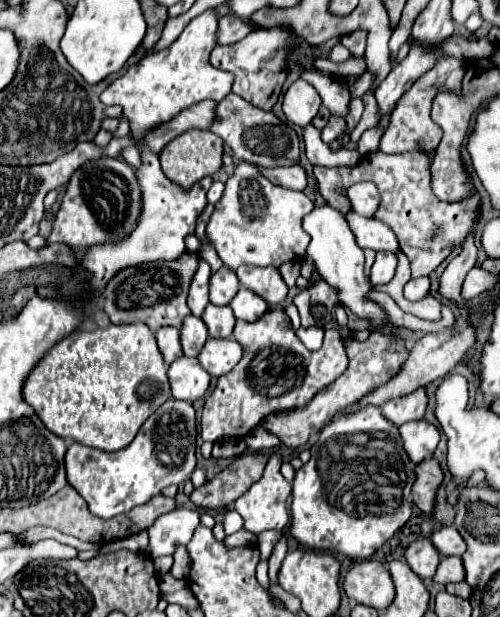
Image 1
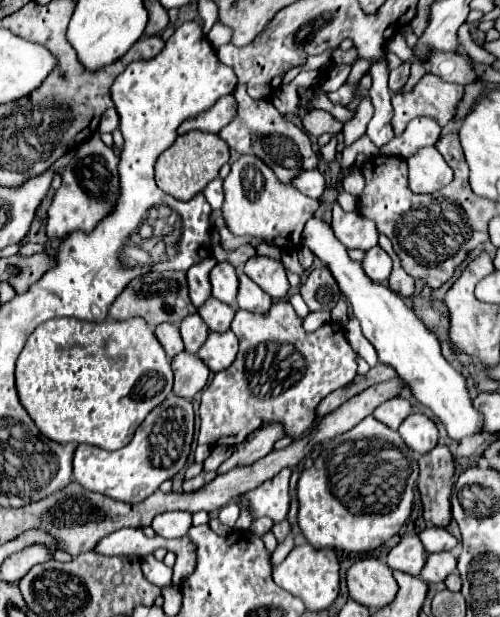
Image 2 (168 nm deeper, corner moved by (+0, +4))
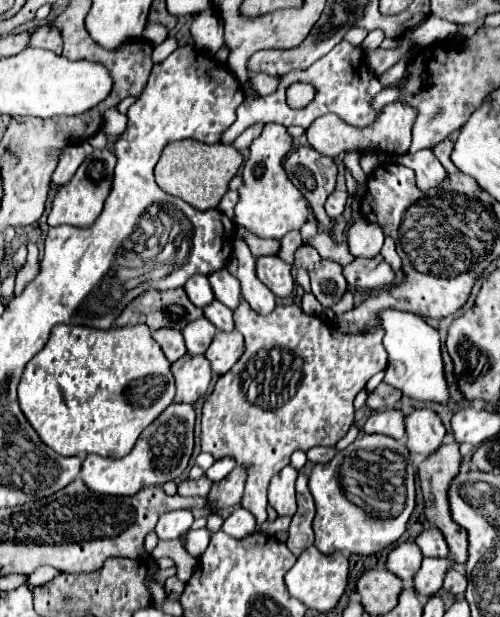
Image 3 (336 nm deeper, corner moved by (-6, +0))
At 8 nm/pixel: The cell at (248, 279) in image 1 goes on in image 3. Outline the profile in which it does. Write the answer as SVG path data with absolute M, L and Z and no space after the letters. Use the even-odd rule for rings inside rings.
M262 256L256 260L256 274L262 284L266 284L274 296L288 298L294 290L292 266L278 256Z

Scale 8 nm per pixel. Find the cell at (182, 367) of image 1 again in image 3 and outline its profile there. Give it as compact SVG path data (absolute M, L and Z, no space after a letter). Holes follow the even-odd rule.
M184 354L176 364L172 364L172 374L176 378L176 398L174 402L194 404L202 398L210 386L212 370L206 356Z

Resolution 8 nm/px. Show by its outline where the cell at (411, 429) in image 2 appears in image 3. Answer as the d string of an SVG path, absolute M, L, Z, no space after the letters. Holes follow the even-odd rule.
M422 408L406 416L406 438L408 438L406 444L410 452L430 456L440 448L444 436L446 436L446 428L436 412Z

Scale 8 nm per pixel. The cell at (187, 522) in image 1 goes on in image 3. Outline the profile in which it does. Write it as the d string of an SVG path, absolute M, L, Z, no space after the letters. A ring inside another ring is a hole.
M176 510L176 512L166 512L158 524L156 524L156 534L160 540L172 540L172 538L182 538L194 522L192 512L188 510Z

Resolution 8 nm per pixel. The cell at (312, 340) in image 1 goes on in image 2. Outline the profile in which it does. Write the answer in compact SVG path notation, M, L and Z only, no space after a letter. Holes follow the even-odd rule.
M322 310L322 312L310 312L304 318L304 330L306 332L314 332L314 330L318 330L320 326L324 326L328 322L330 322L330 312L326 312L326 310Z

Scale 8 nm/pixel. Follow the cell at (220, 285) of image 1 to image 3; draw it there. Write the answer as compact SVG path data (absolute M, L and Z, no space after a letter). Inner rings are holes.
M224 268L224 270L218 270L216 274L210 274L208 280L210 280L210 286L214 290L216 300L226 304L230 310L236 310L236 306L240 304L240 282L238 282L238 278L232 276Z

